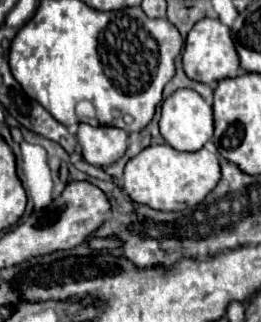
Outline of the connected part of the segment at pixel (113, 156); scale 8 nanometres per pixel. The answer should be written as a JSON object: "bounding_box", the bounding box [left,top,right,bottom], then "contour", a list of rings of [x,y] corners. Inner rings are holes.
{"bounding_box":[76,123,128,167],"contour":[[[80,123],[76,137],[82,149],[82,157],[90,165],[98,167],[116,163],[124,155],[128,145],[128,133],[118,127],[92,127]]]}

